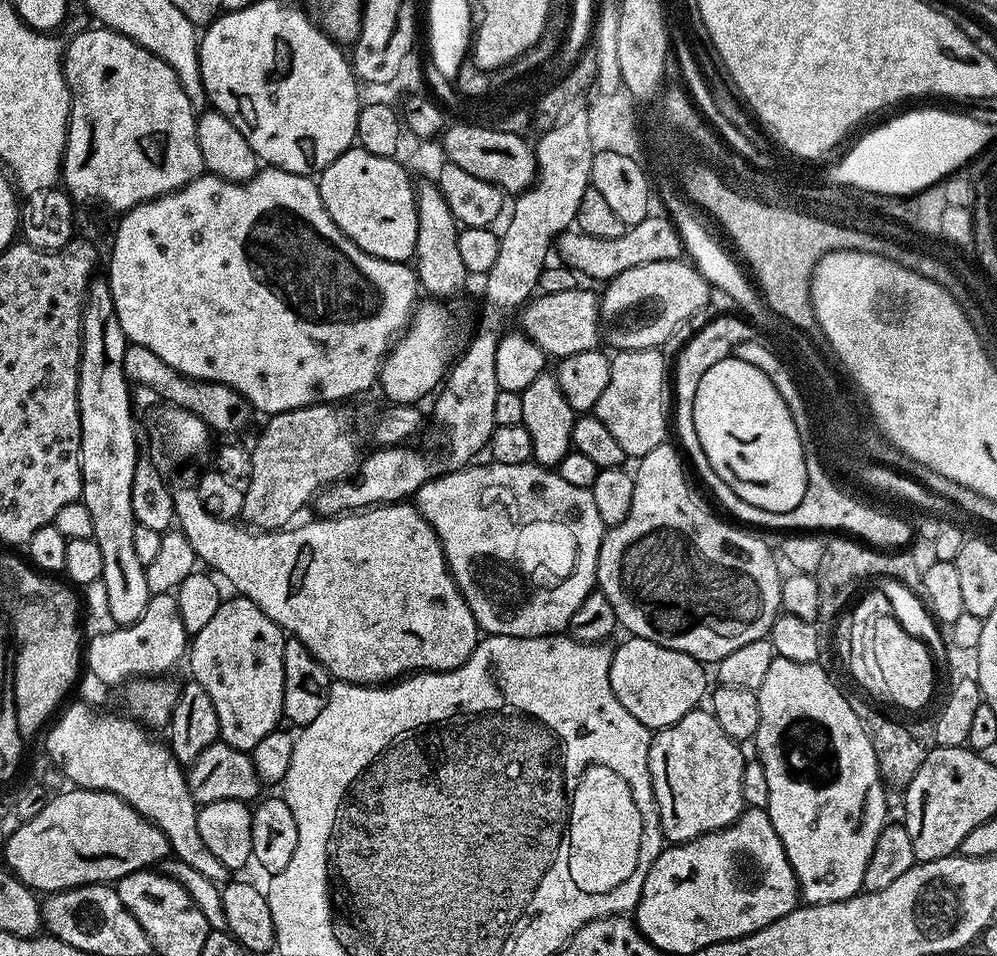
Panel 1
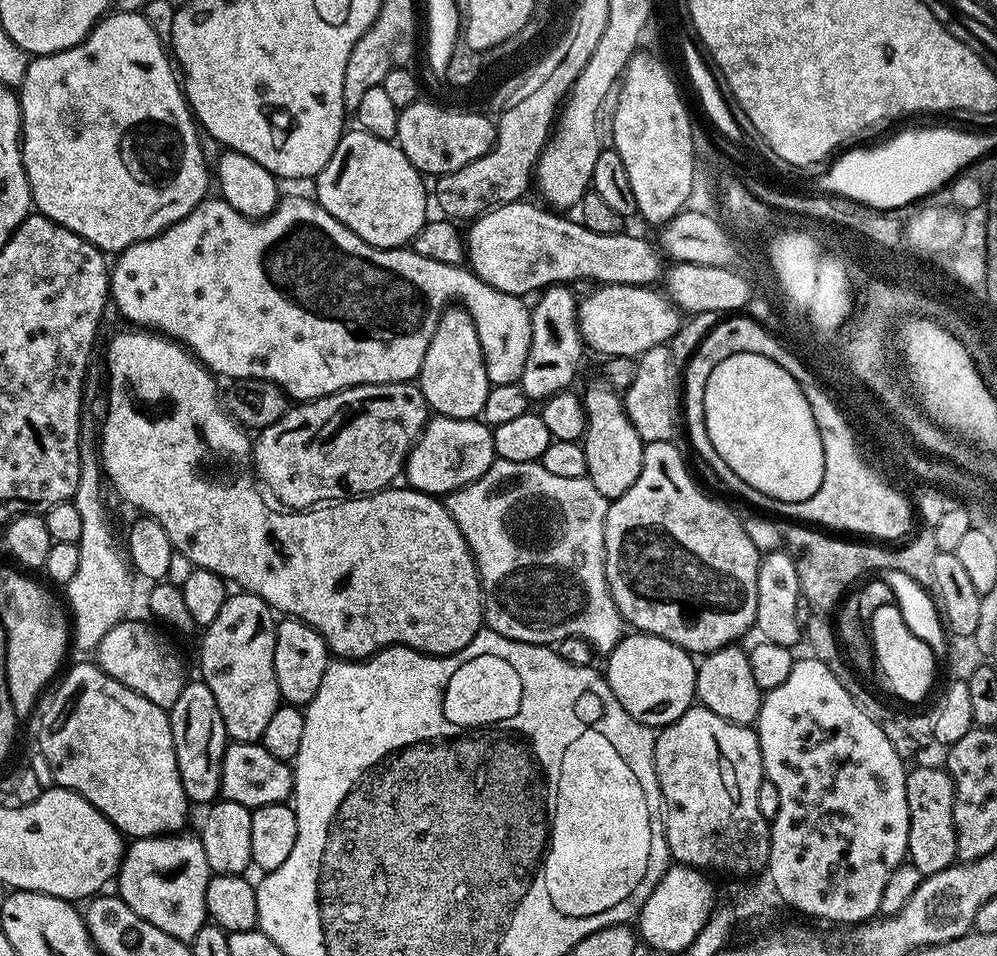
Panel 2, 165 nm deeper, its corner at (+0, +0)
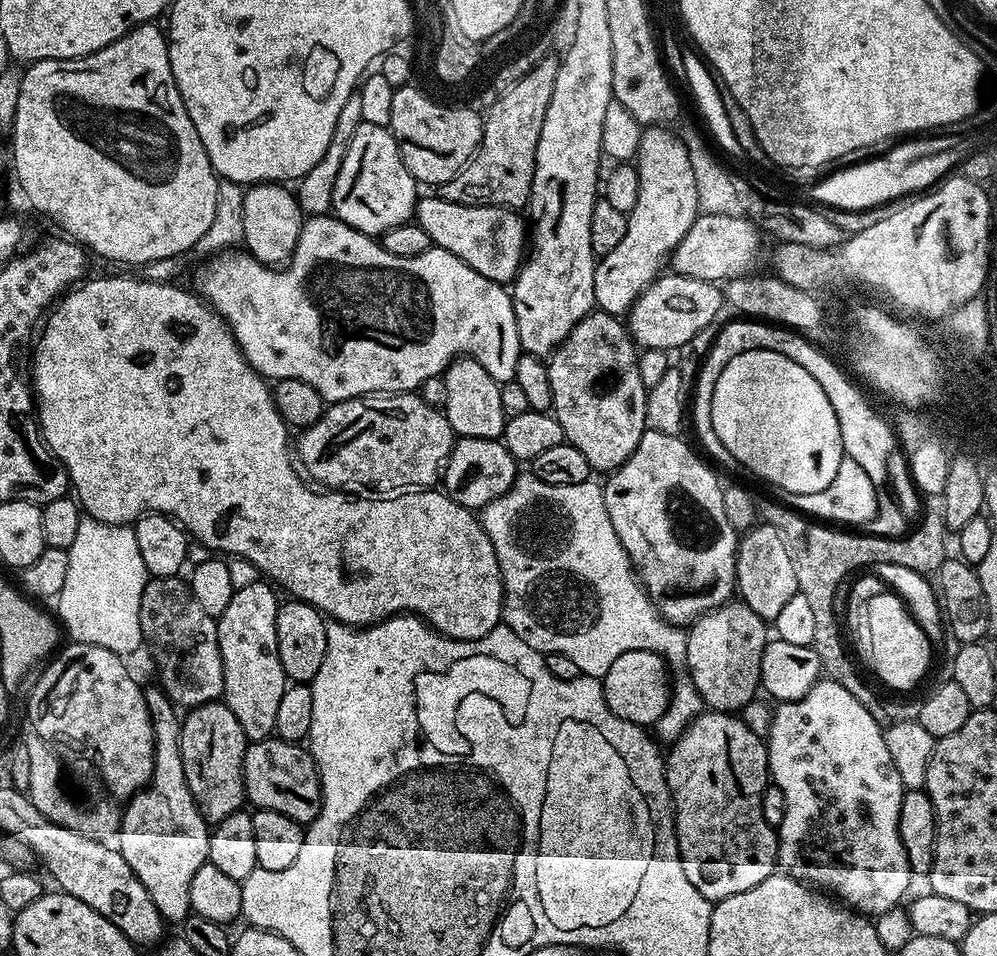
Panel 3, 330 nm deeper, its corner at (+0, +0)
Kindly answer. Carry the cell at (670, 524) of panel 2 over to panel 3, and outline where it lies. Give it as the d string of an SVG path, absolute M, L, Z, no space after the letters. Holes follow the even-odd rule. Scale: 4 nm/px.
M645 431L634 454L602 484L606 514L610 514L614 534L618 534L618 542L622 542L637 580L656 611L677 626L691 625L710 610L728 603L736 592L738 533L722 510L722 483L696 457L697 449L693 448L680 436Z

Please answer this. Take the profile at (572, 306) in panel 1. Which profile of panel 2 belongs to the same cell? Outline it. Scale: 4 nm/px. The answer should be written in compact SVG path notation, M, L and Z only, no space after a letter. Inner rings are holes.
M606 284L593 287L587 296L579 301L576 309L576 331L589 349L601 352L601 357L630 356L640 357L646 350L667 345L672 335L680 329L682 313L663 291L652 286L626 286Z

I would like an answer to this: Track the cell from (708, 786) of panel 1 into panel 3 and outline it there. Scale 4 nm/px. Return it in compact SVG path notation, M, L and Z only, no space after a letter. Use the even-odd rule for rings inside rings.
M705 710L696 716L666 752L664 780L672 795L676 841L686 878L707 900L717 902L748 891L777 871L778 832L762 818L762 794L770 783L768 745L739 715Z

